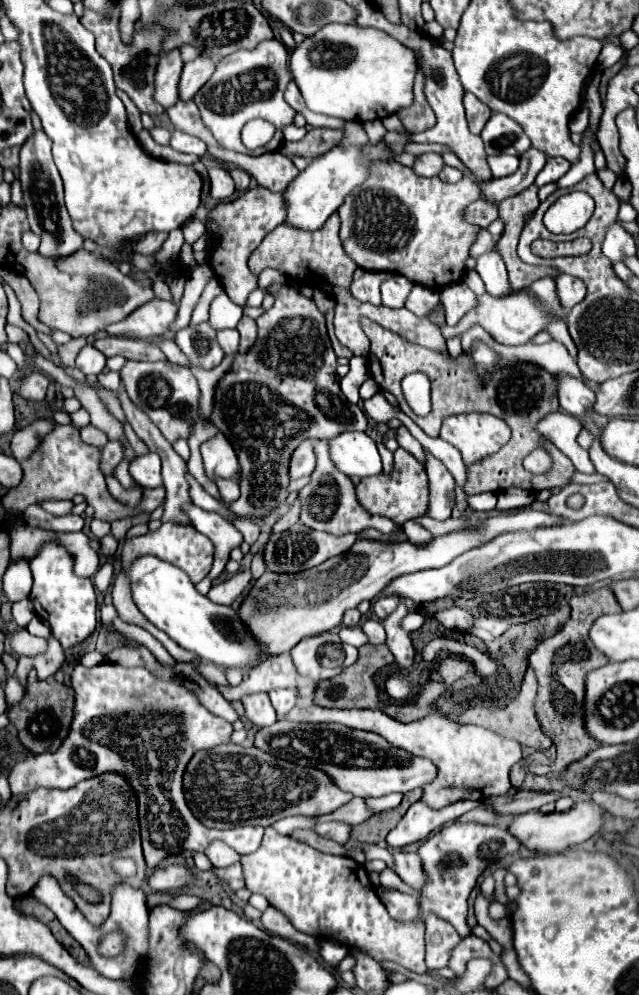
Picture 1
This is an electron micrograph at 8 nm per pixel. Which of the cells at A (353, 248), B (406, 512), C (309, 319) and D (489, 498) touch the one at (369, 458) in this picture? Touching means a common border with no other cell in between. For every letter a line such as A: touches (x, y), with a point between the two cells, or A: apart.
A: apart
B: touches (371, 475)
C: touches (345, 431)
D: apart

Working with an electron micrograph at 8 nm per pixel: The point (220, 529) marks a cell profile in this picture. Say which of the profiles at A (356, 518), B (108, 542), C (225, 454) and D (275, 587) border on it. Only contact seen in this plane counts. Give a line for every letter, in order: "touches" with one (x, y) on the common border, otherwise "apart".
A: apart
B: apart
C: apart
D: apart

